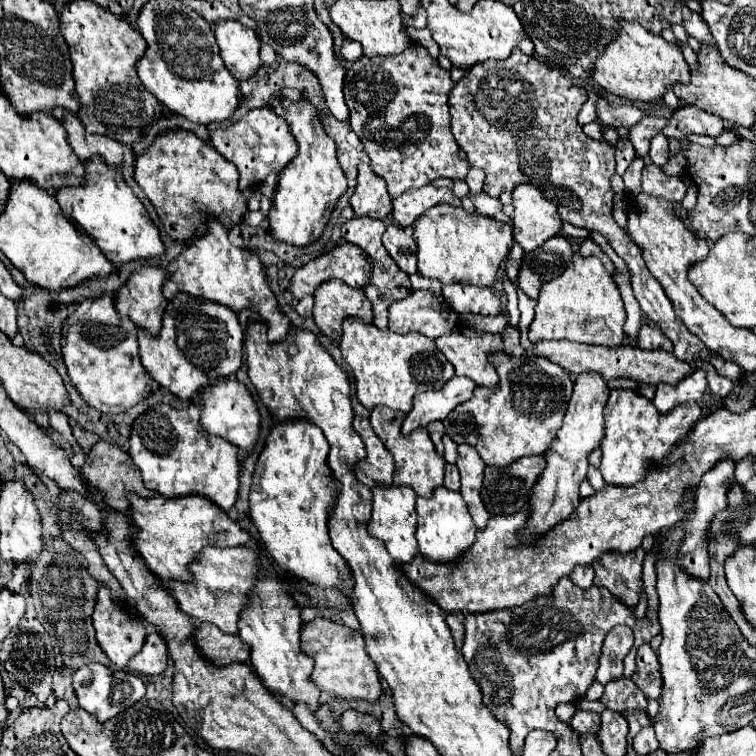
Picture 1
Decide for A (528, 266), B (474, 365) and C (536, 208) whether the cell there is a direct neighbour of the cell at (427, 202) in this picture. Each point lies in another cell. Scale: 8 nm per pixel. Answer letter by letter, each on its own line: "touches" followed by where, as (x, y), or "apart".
A: apart
B: apart
C: apart

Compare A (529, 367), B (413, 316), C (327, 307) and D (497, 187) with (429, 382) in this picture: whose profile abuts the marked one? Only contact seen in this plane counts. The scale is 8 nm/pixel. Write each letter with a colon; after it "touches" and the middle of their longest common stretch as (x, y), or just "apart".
A: apart
B: touches (412, 332)
C: touches (351, 317)
D: apart

